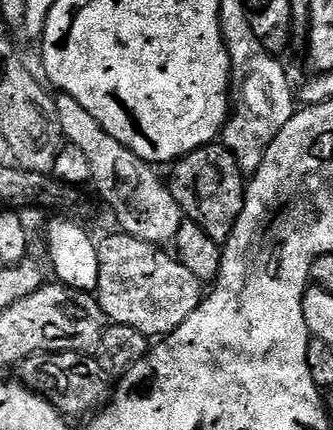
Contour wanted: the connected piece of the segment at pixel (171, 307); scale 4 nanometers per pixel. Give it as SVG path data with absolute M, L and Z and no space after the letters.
M115 234L108 236L98 244L98 286L94 293L100 301L105 317L113 324L130 326L149 338L163 338L169 335L175 328L182 326L190 314L200 305L202 299L202 282L181 260L177 260L171 251L155 244L147 244L133 236Z

